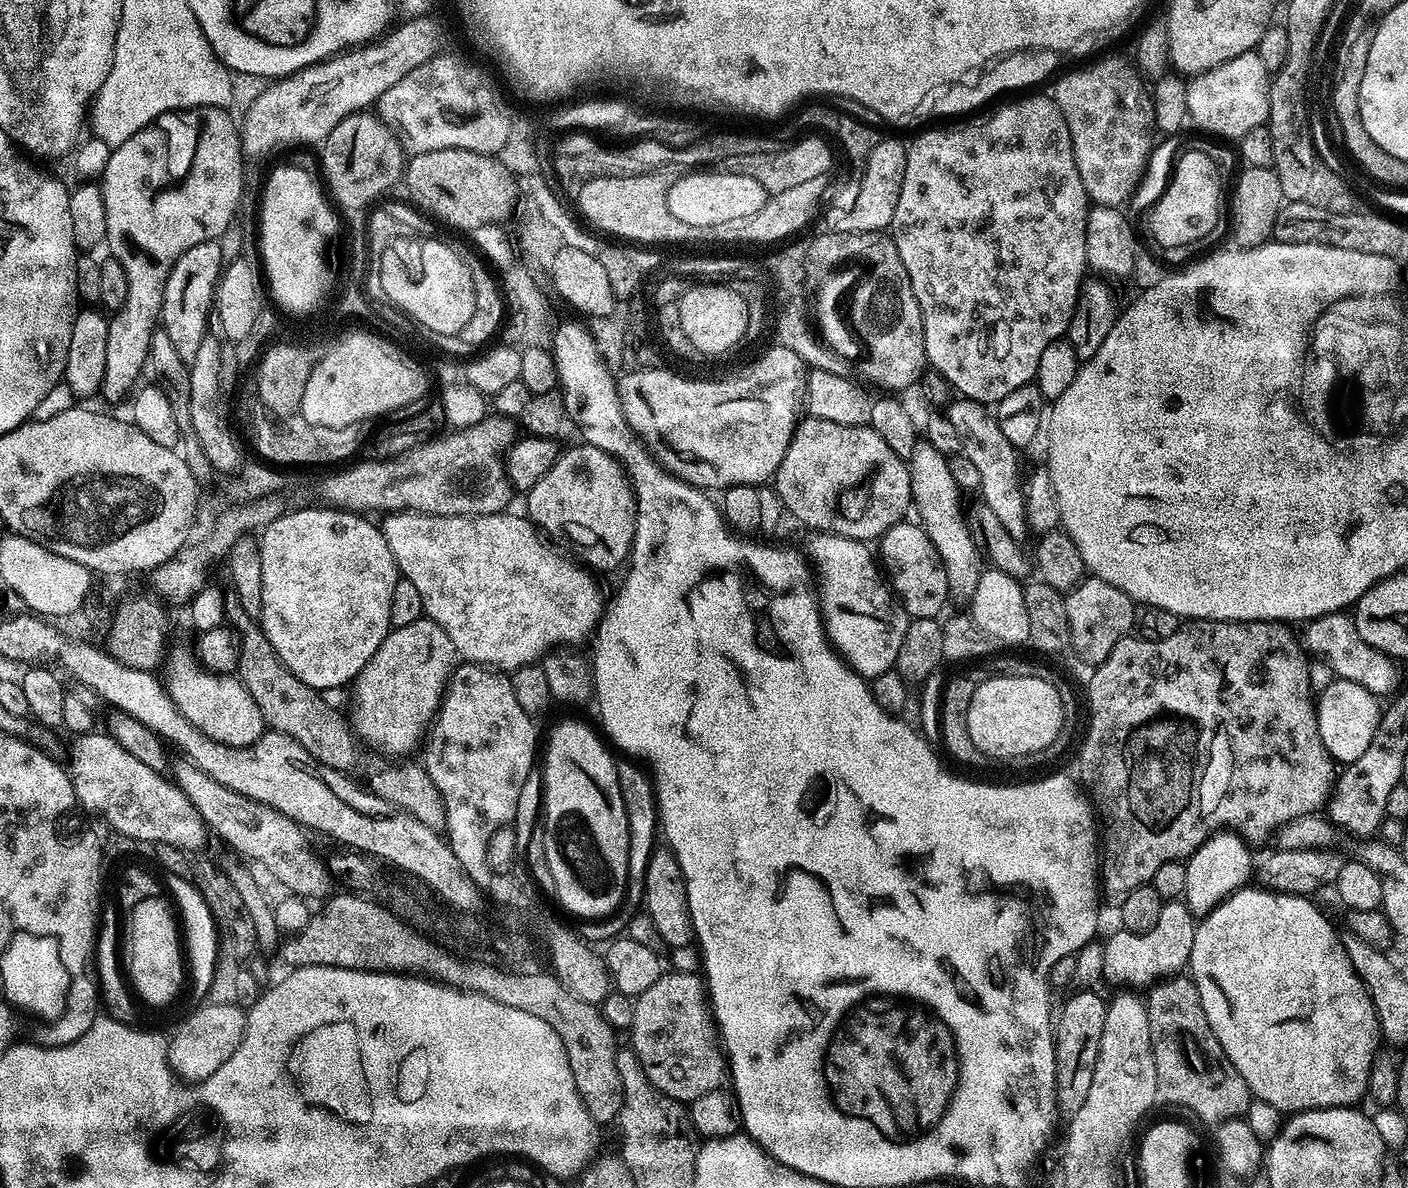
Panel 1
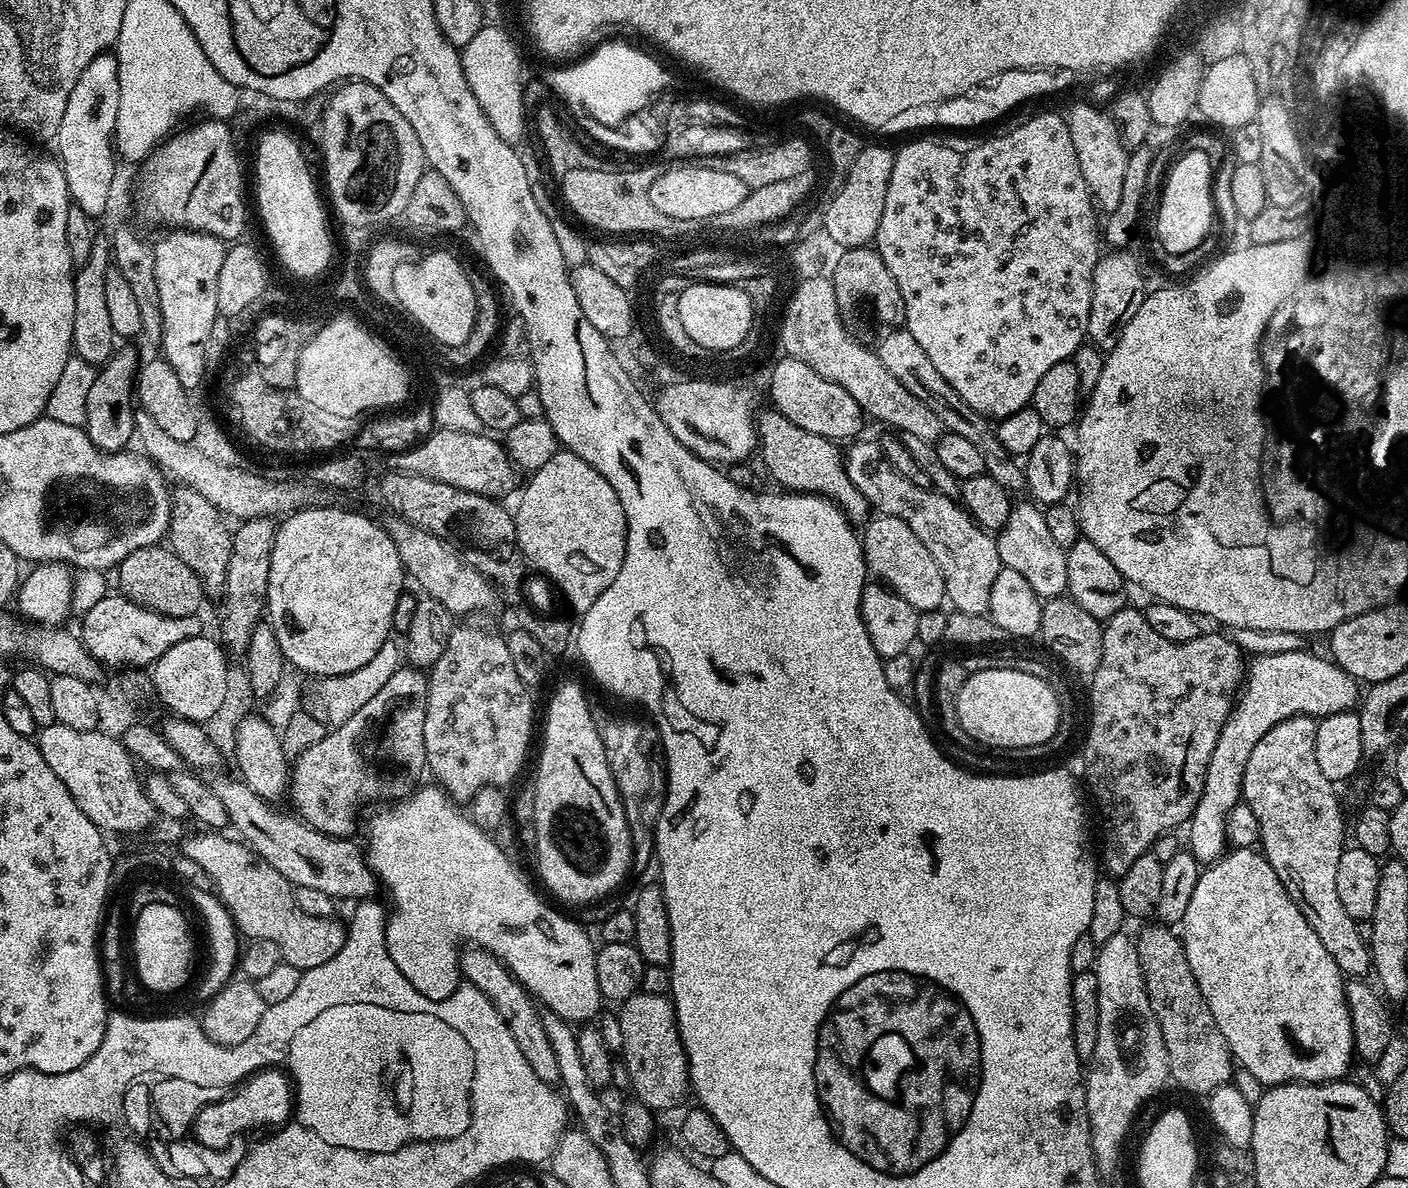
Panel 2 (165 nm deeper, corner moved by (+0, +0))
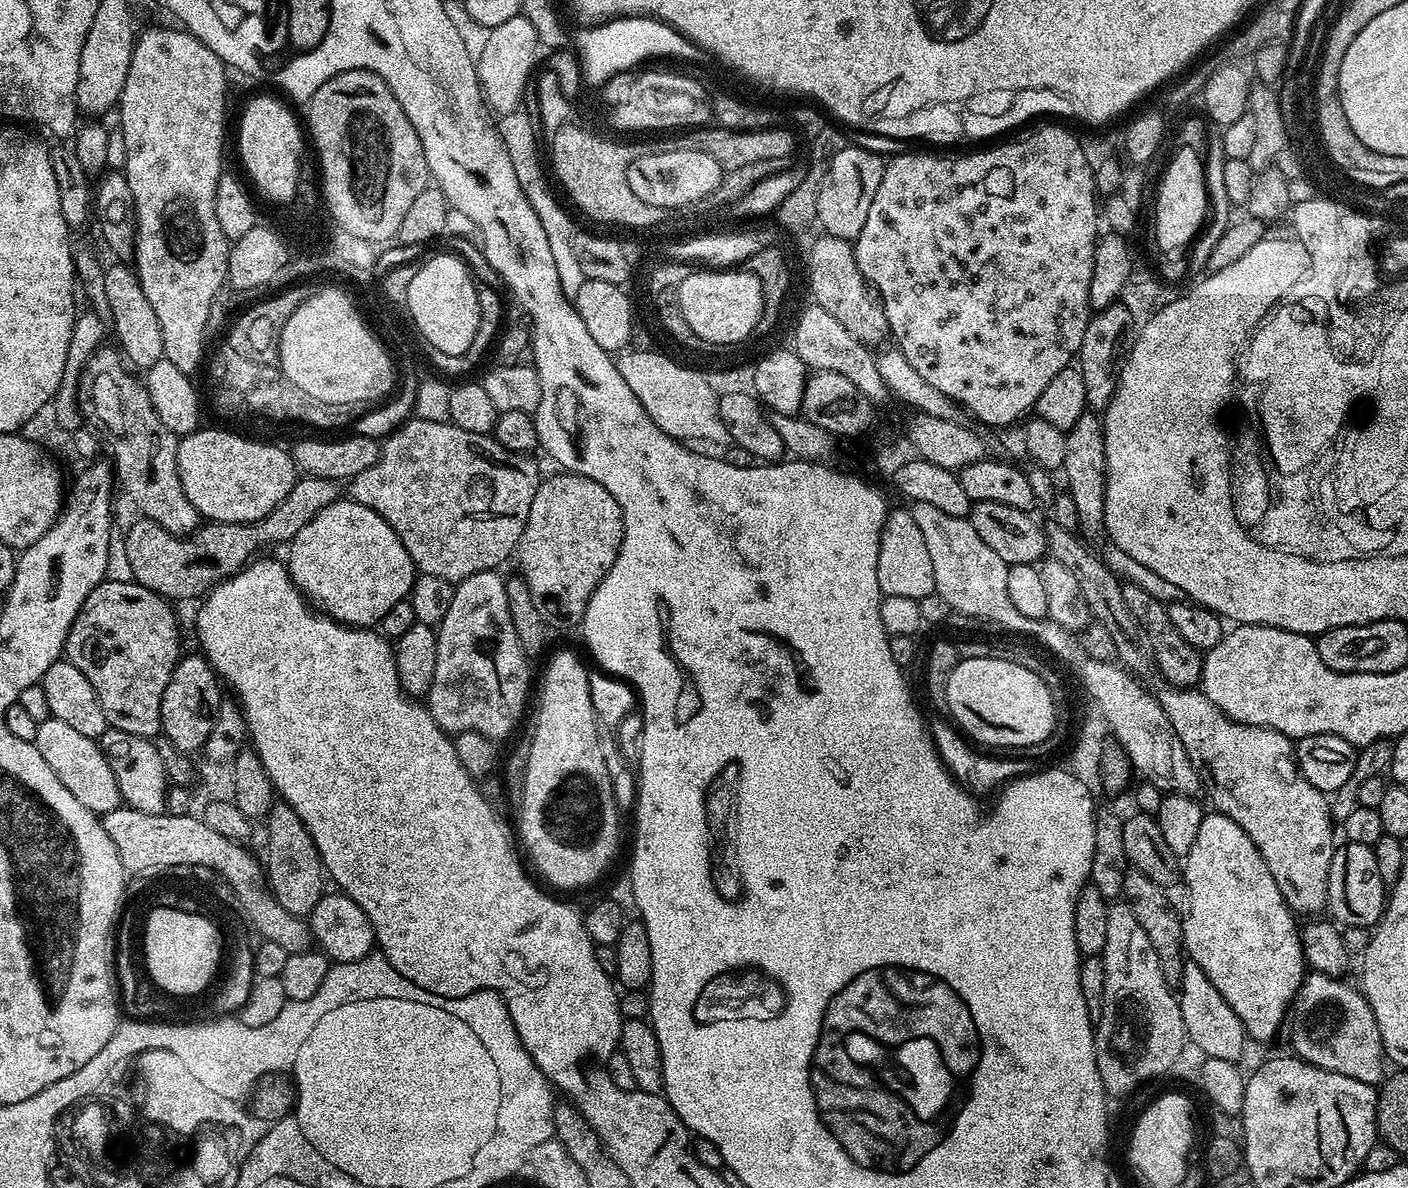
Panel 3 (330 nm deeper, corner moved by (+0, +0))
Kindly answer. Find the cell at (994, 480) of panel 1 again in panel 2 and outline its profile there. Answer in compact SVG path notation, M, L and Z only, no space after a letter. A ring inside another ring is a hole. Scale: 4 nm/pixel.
M1013 503L1010 518L1006 518L1004 527L995 533L994 539L998 546L1001 565L1010 570L1018 570L1018 574L1022 574L1026 582L1030 582L1034 594L1038 594L1041 601L1063 597L1068 590L1066 558L1064 557L1066 550L1058 546L1058 542L1054 542L1046 526L1043 511L1035 503L1027 503Z

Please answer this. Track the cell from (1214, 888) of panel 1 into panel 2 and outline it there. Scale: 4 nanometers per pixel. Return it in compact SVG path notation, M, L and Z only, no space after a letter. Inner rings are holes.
M1307 650L1257 656L1247 665L1242 687L1235 697L1227 722L1222 726L1222 734L1218 734L1212 761L1208 764L1208 773L1204 775L1204 792L1186 825L1186 848L1194 854L1197 863L1207 866L1225 855L1226 845L1229 843L1228 812L1241 803L1244 771L1250 758L1250 750L1258 746L1261 738L1275 724L1291 716L1323 718L1355 709L1358 704L1356 688L1358 681L1346 674L1346 670L1342 670L1331 659L1323 660Z

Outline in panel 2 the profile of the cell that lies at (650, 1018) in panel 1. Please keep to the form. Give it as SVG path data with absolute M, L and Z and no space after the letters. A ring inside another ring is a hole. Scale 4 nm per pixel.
M638 991L619 1005L620 1008L620 1040L624 1043L624 1064L628 1067L628 1080L636 1091L635 1099L647 1108L672 1108L680 1104L690 1092L688 1078L688 1055L678 1030L676 1021L676 1005L667 995L650 994Z

